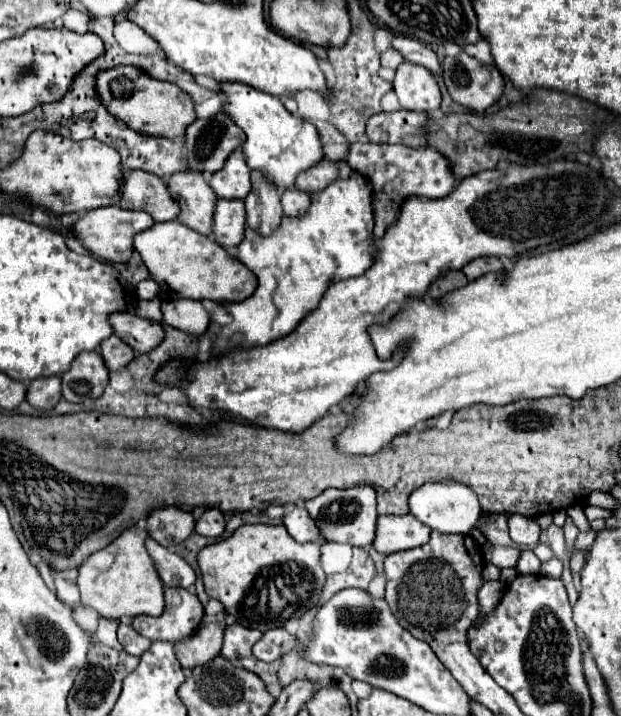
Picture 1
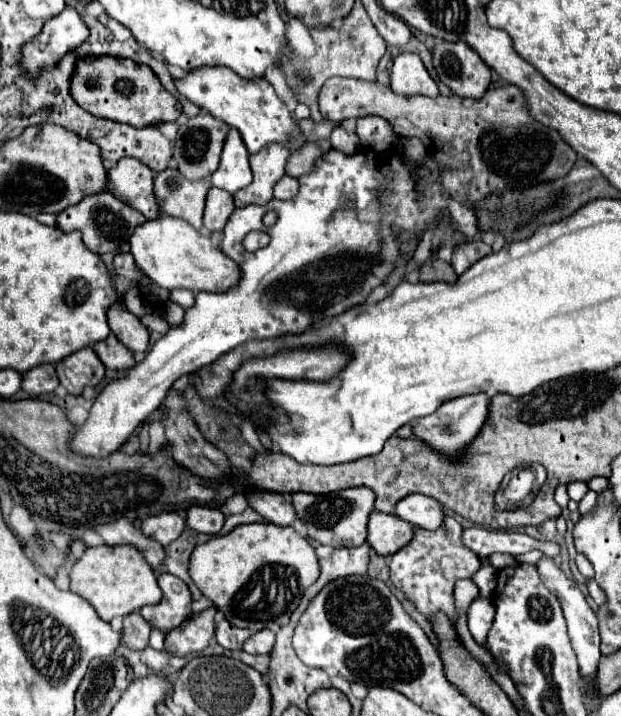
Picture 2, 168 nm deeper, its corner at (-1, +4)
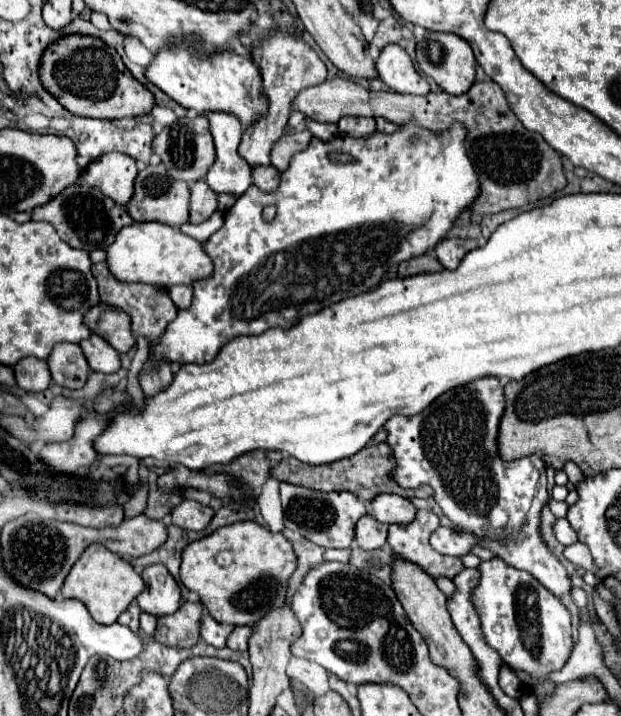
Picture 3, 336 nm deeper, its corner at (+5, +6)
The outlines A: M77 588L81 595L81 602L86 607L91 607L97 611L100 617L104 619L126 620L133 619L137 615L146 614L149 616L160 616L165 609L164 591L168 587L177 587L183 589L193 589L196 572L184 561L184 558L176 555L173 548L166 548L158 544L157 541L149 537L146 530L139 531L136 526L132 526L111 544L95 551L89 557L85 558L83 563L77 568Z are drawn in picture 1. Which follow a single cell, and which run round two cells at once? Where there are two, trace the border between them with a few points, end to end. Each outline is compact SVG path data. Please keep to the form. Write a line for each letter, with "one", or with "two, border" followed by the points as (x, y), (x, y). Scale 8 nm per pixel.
A: two, border (148, 535), (144, 541), (144, 547), (161, 583), (165, 587)

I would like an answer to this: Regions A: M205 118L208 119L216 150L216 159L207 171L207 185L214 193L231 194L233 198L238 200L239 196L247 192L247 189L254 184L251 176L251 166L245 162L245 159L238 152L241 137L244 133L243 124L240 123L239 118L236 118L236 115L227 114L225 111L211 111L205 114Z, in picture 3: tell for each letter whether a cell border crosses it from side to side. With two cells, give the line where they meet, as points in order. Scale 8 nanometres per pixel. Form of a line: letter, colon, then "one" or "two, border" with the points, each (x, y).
A: one

